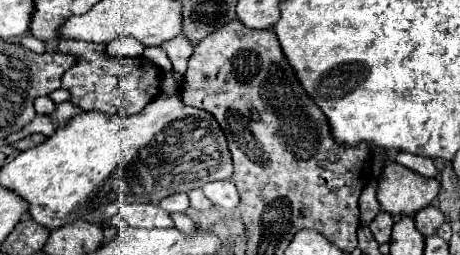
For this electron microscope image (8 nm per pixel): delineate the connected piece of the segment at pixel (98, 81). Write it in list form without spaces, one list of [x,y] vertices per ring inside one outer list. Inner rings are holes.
[[[61,39],[53,53],[67,53],[73,55],[77,61],[69,67],[61,77],[61,87],[71,93],[71,103],[81,107],[83,111],[103,111],[109,115],[135,115],[139,113],[149,101],[153,101],[161,93],[163,83],[163,69],[147,61],[145,57],[113,57],[107,53],[105,45],[75,41],[75,39]]]

